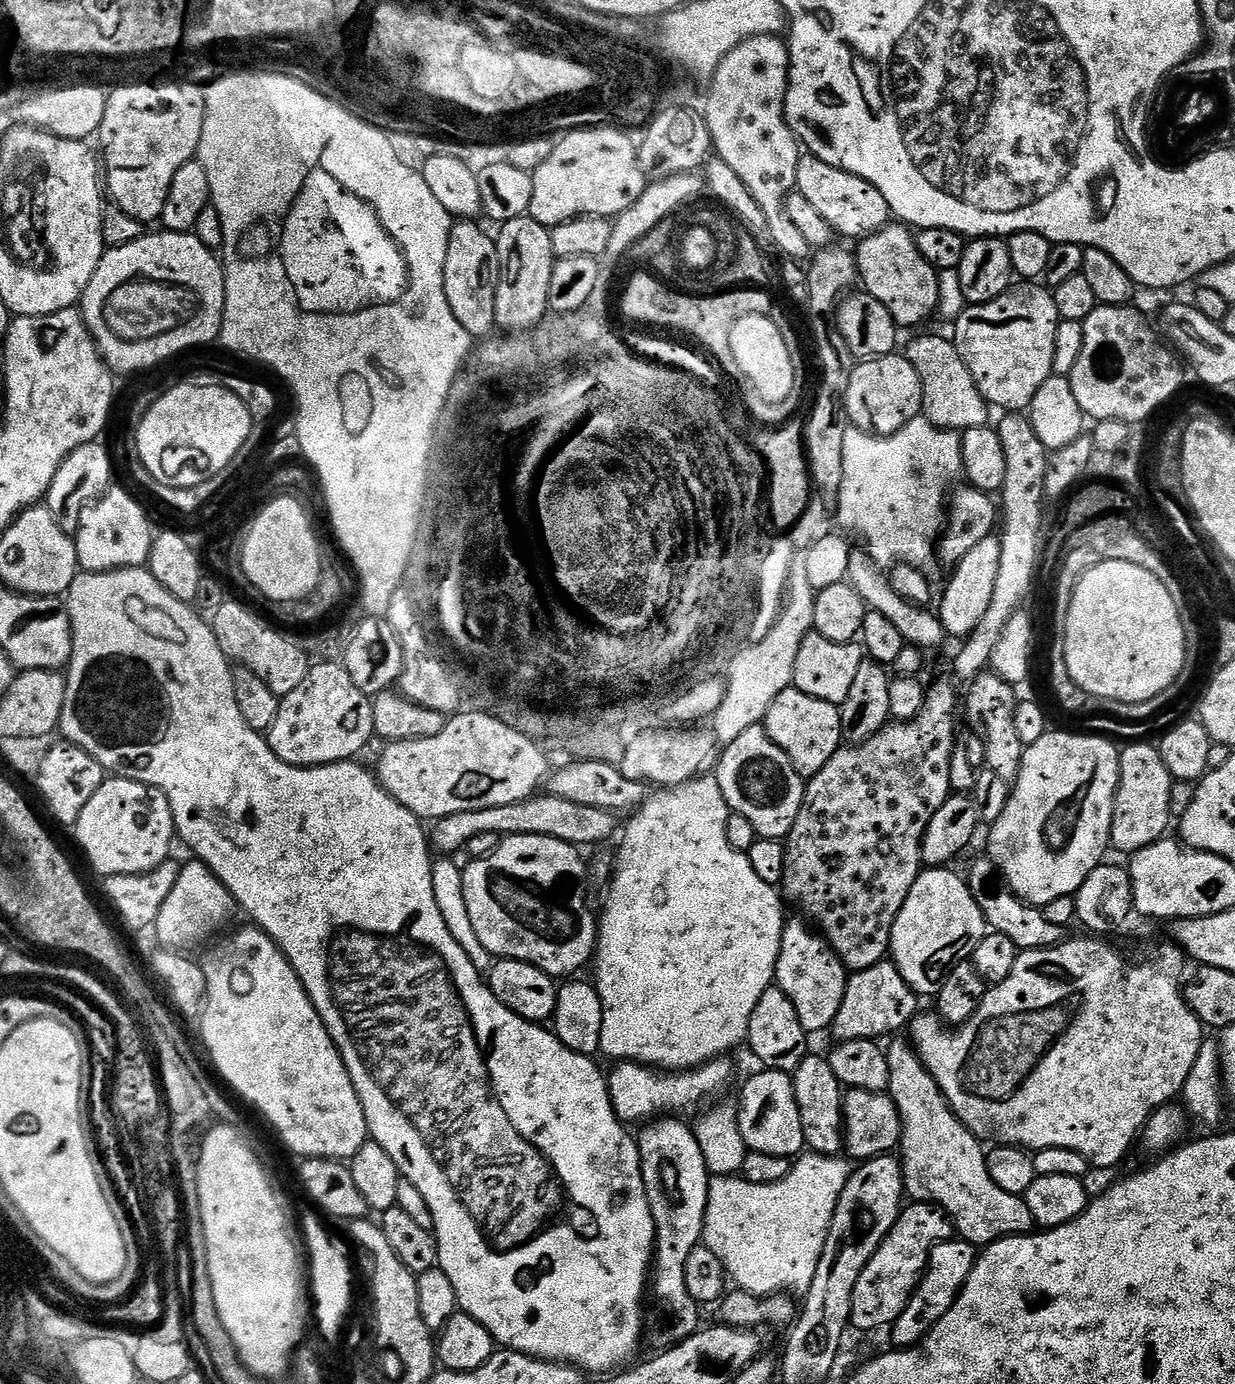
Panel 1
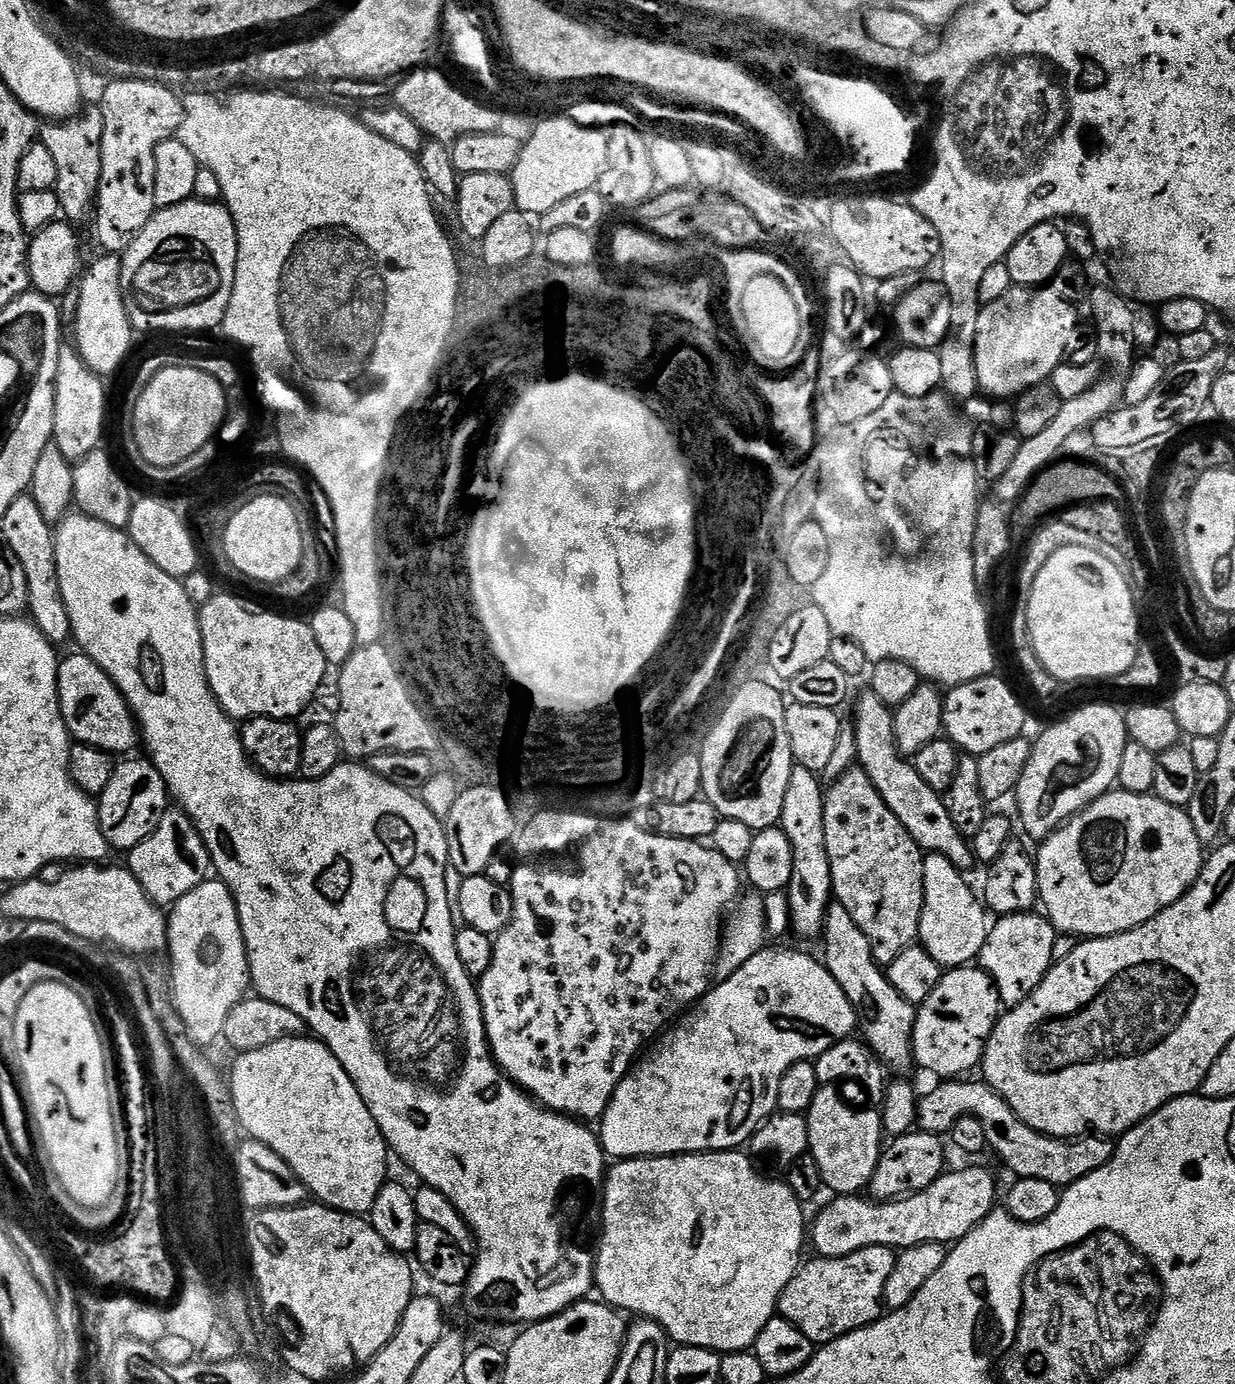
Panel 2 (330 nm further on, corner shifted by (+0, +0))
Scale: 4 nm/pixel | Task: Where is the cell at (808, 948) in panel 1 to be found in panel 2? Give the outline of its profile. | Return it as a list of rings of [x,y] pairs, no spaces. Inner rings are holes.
[[[799,766],[793,767],[790,790],[786,790],[786,802],[782,802],[778,825],[786,838],[790,838],[790,846],[794,850],[794,874],[788,883],[786,897],[788,896],[788,912],[792,915],[792,928],[800,936],[819,937],[823,933],[828,905],[834,900],[830,858],[826,854],[825,791],[825,785],[817,773]]]

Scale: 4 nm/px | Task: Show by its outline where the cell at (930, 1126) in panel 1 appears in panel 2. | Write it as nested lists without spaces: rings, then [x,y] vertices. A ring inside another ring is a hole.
[[[835,902],[828,905],[828,916],[824,919],[824,956],[822,963],[842,986],[846,998],[856,1011],[862,1039],[889,1069],[897,1068],[900,1074],[908,1074],[914,1068],[912,1035],[916,1025],[917,1009],[888,981],[885,969],[872,957],[872,943],[858,930],[854,918],[846,911],[846,906]]]

